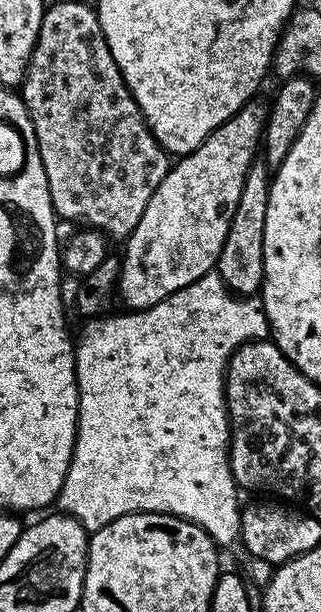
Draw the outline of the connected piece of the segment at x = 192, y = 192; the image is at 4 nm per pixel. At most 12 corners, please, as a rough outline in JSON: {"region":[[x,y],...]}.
{"region":[[248,102],[169,166],[123,244],[145,311],[215,268],[262,147]]}

